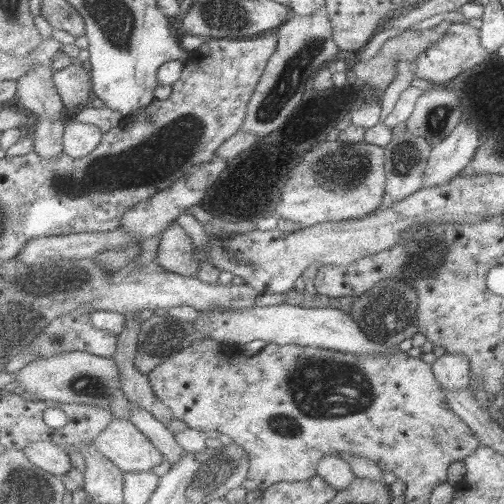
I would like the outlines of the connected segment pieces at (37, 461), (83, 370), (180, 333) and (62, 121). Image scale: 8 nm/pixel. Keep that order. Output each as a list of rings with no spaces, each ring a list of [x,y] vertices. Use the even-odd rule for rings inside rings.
[[[37,441],[24,448],[29,460],[37,467],[57,477],[65,477],[73,470],[69,453],[55,442]]]
[[[75,351],[32,361],[16,373],[17,384],[41,401],[104,406],[112,410],[115,418],[123,420],[130,420],[132,415],[134,404],[123,390],[120,366],[114,357]]]
[[[167,314],[151,315],[141,327],[136,356],[137,368],[150,375],[163,364],[198,338],[190,322],[169,317]]]
[[[48,64],[37,65],[23,79],[18,80],[18,105],[37,118],[36,129],[32,133],[33,150],[40,158],[58,158],[64,153],[64,135],[68,121],[65,119],[66,107],[54,81],[54,74]]]

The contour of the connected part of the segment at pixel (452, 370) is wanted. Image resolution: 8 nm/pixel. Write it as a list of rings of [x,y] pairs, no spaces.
[[[445,352],[434,363],[437,380],[447,391],[463,391],[470,388],[472,377],[469,357],[466,354],[449,354]]]

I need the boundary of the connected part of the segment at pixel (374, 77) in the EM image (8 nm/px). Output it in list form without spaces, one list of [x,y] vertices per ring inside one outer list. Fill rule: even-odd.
[[[445,20],[435,28],[403,32],[387,40],[380,51],[366,62],[357,63],[352,67],[358,78],[377,86],[383,92],[397,76],[397,63],[416,63],[421,54],[427,53],[431,46],[441,42],[449,32],[452,22]]]

